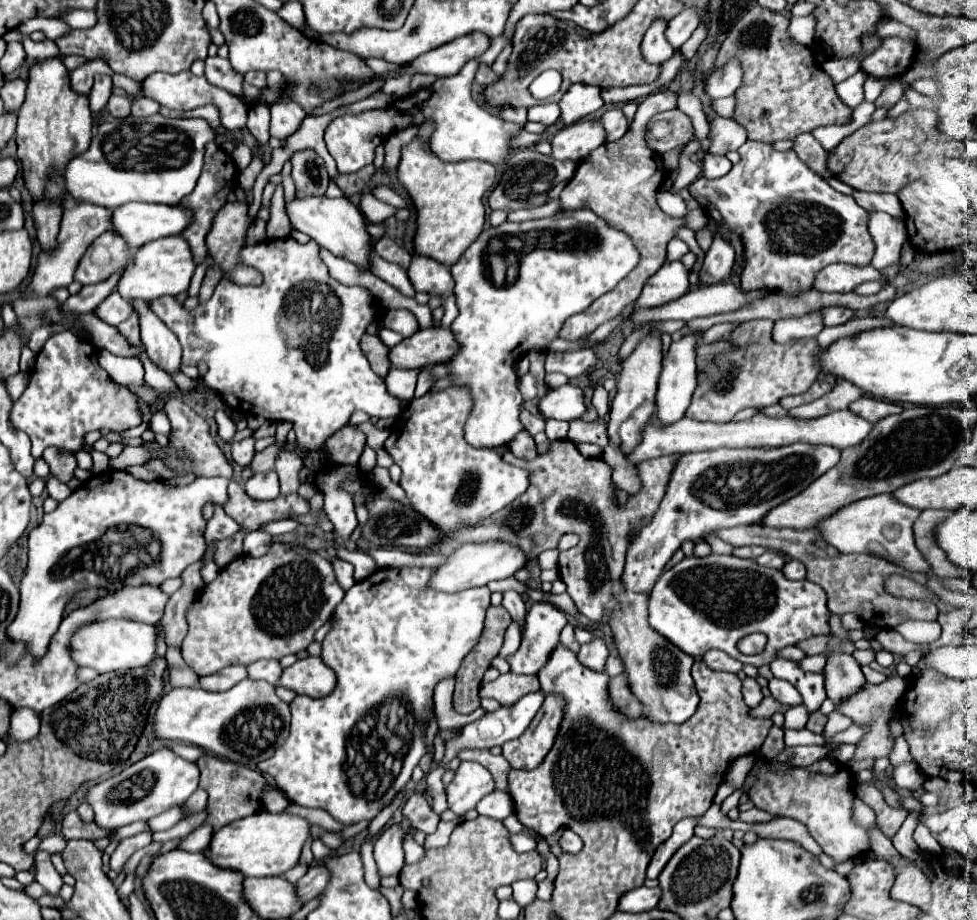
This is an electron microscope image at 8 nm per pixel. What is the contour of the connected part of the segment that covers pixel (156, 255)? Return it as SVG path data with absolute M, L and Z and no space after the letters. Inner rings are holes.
M180 235L162 237L158 241L150 241L150 243L142 245L134 253L134 257L126 265L116 289L126 301L136 301L136 299L150 301L150 299L156 299L156 297L162 297L162 295L178 295L178 293L188 289L194 269L196 267L192 263L188 243Z

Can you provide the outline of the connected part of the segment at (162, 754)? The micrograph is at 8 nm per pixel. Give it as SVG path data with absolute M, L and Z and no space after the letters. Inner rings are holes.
M160 749L138 763L126 767L122 773L94 785L86 801L92 805L96 813L96 823L106 829L116 829L122 825L130 825L134 821L148 821L150 817L170 809L172 805L184 803L198 787L198 767L196 763L190 763L178 755L174 755L170 749Z

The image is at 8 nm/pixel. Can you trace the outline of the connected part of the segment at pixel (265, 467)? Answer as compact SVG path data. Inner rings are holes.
M270 445L270 447L266 447L264 451L256 453L256 455L254 455L254 459L252 459L252 463L250 463L250 467L254 469L254 473L260 473L260 471L270 471L270 469L274 467L274 459L276 459L278 451L280 451L280 447Z

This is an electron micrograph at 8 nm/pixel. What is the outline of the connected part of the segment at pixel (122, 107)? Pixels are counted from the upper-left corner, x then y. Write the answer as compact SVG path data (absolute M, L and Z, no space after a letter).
M112 95L110 101L108 101L108 105L106 105L108 113L112 117L116 117L116 119L128 117L130 115L130 107L132 107L132 101L128 97L116 97L116 95Z

